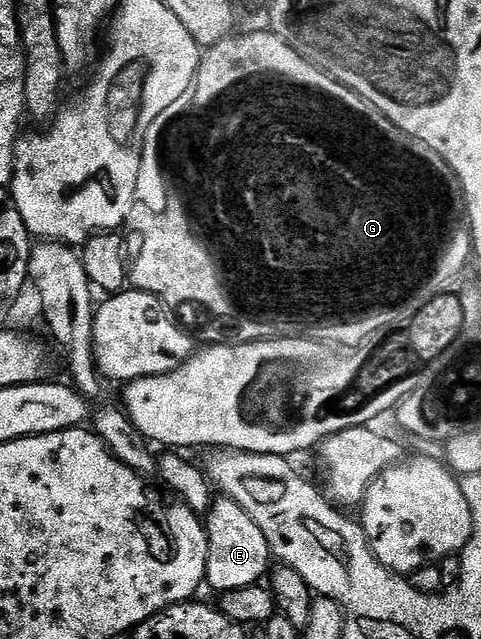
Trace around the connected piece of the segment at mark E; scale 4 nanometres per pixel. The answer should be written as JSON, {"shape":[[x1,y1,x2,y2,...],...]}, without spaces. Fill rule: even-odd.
{"shape":[[225,496,215,497,210,511,204,515,204,525,210,549,206,565,207,587,211,586,215,592,248,588,259,585,267,577,272,563,268,540,264,532,260,532,256,520,252,520,252,516,248,516,248,512,244,512,236,500]]}

